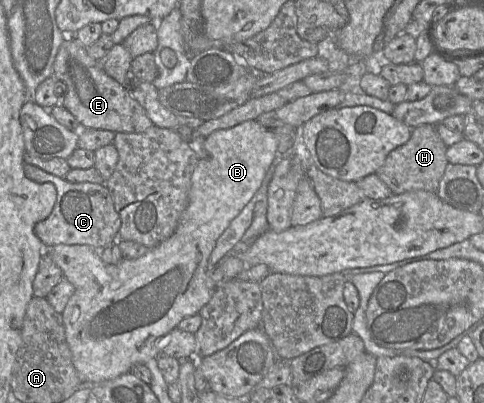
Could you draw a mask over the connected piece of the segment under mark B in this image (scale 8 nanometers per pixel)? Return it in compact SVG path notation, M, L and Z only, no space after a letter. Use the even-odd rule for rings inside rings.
M257 120L216 130L204 138L203 145L208 157L199 159L192 173L188 205L176 231L158 246L149 248L145 255L136 259L123 258L117 264L107 264L98 256L95 248L89 245L58 244L46 247L46 253L75 288L62 317L72 361L84 384L95 385L117 378L130 372L134 365L157 358L161 354L159 345L178 327L180 321L199 314L218 285L208 276L208 263L219 237L251 201L270 166L279 156L275 134Z

